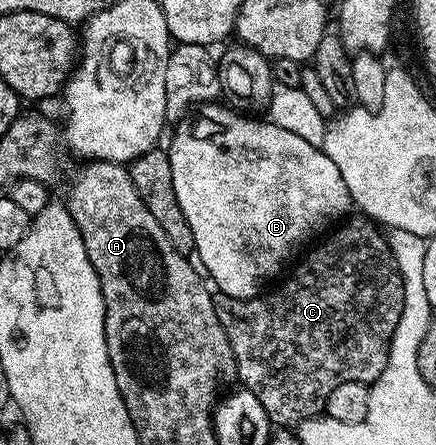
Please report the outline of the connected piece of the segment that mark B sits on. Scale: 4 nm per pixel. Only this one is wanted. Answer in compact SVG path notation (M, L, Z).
M205 104L202 105L192 117L182 121L180 125L174 129L178 130L174 132L173 139L170 140L169 146L167 145L167 153L171 162L171 184L175 184L175 197L179 207L183 210L184 216L187 218L187 222L191 226L192 235L195 238L194 248L196 261L199 263L200 269L207 275L208 281L212 283L214 287L216 287L215 285L218 286L216 289L220 291L220 293L235 298L246 299L258 297L258 295L266 289L265 281L267 281L268 278L275 277L276 274L284 268L285 262L290 261L289 263L292 263L314 239L324 235L338 220L344 219L346 215L350 213L348 210L351 210L353 206L351 196L347 192L349 179L346 171L342 169L334 158L328 158L322 147L307 144L307 140L303 140L299 136L294 136L293 133L287 132L287 128L279 128L271 121L262 120L262 122L260 122L261 120L262 119L257 116L246 116L244 113L238 112L225 104Z

